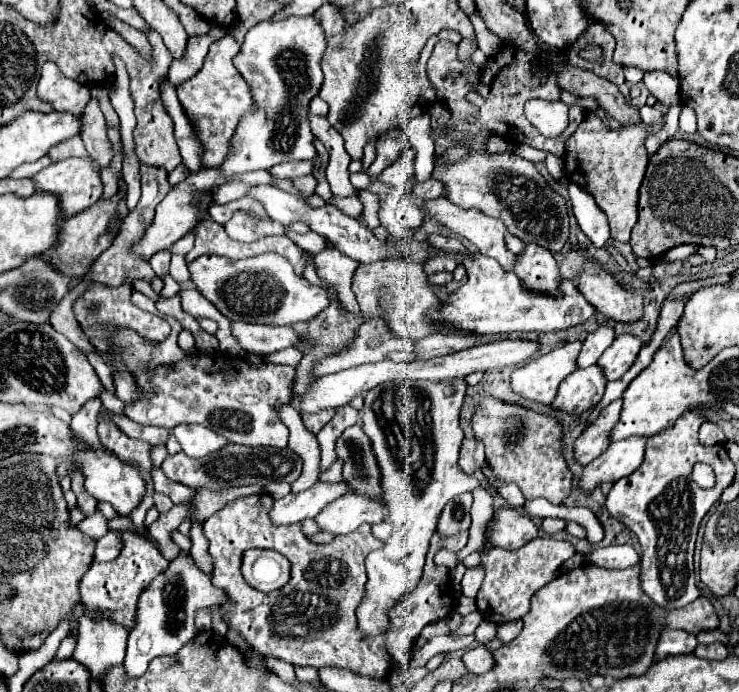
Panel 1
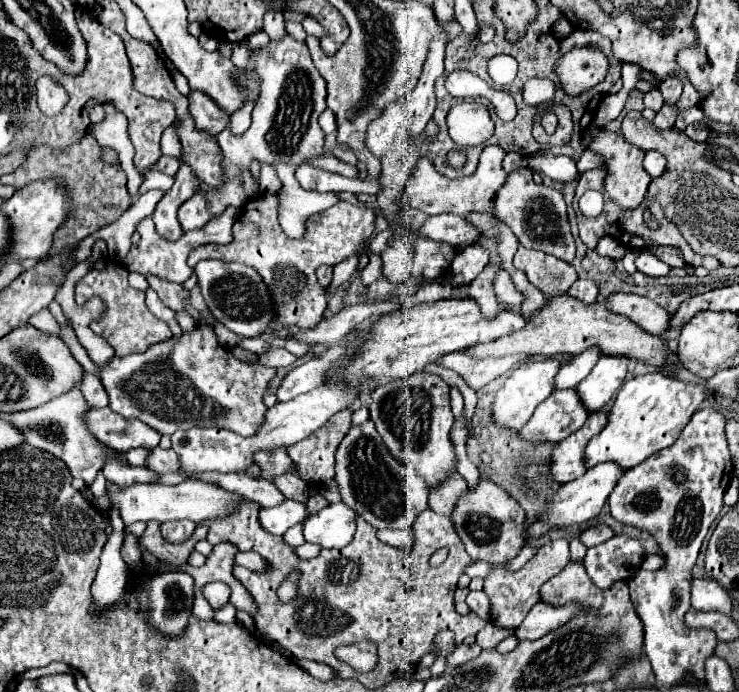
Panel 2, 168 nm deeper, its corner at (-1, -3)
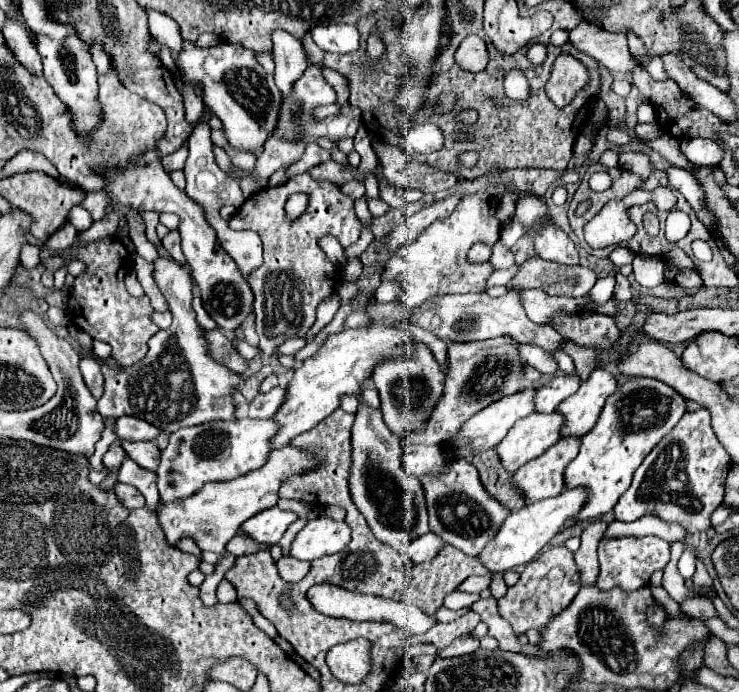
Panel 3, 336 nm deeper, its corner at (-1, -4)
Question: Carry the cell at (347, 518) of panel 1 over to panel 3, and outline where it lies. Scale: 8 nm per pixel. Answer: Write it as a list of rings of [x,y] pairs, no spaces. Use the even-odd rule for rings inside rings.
[[[331,517],[311,519],[293,539],[291,555],[301,561],[315,561],[325,555],[335,555],[349,545],[351,531],[345,521],[335,521]]]

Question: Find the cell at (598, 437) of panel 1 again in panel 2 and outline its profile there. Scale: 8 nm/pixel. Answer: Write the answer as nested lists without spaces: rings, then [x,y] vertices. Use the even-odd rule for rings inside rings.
[[[607,412],[591,414],[587,418],[587,422],[577,432],[573,432],[569,438],[561,440],[553,448],[553,452],[551,452],[551,476],[555,482],[565,484],[565,482],[571,482],[587,472],[585,462],[581,462],[581,452],[585,450],[587,442],[605,428],[605,422],[607,422]]]

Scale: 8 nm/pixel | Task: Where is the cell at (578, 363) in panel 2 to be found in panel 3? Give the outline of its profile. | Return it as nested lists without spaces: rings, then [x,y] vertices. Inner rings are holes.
[[[557,373],[551,381],[547,381],[545,385],[541,385],[537,389],[535,409],[541,411],[541,413],[555,411],[565,397],[569,397],[569,395],[573,395],[577,391],[579,385],[581,385],[579,373],[573,373],[573,375]]]

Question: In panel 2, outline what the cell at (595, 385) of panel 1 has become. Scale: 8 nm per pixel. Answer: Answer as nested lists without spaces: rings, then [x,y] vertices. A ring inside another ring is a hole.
[[[555,390],[537,406],[529,422],[519,430],[519,438],[537,446],[543,442],[561,442],[583,426],[589,412],[577,402],[575,390]]]

